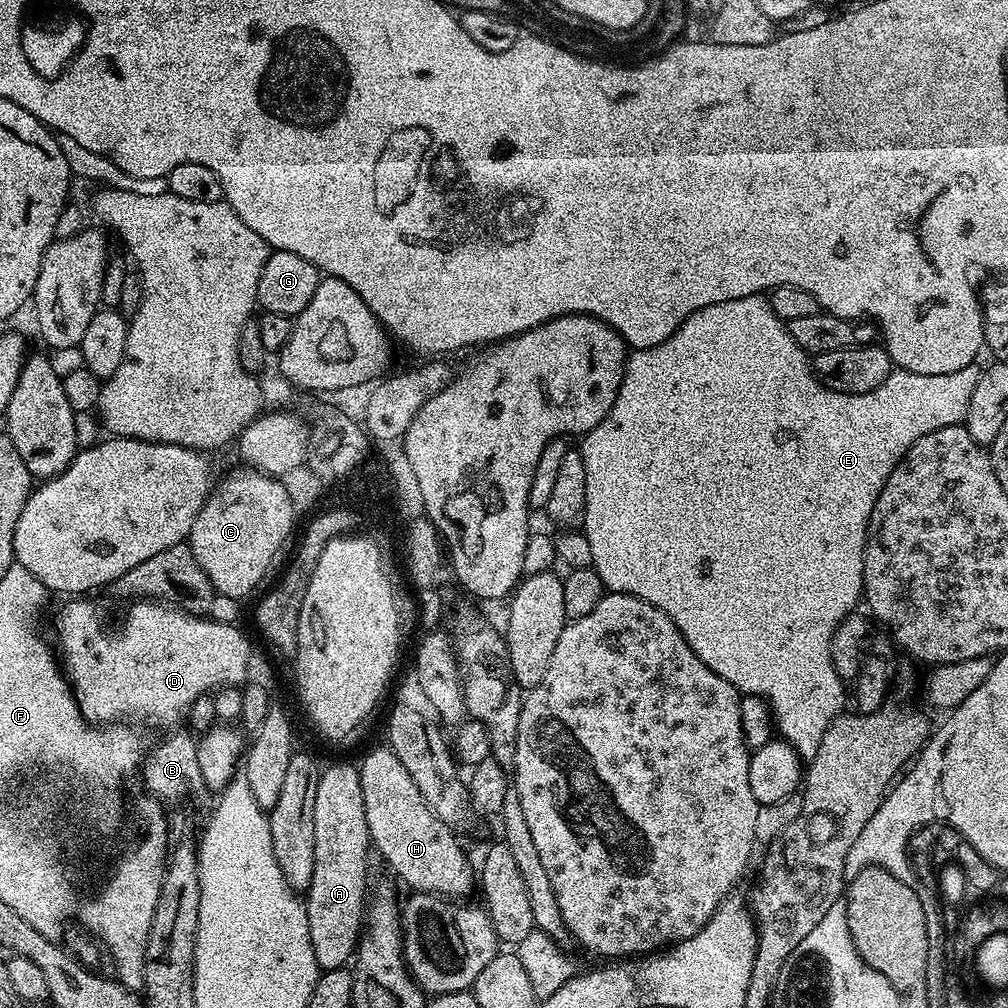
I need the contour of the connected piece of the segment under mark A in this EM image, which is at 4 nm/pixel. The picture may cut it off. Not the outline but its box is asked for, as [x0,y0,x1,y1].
[306,763,370,972]

